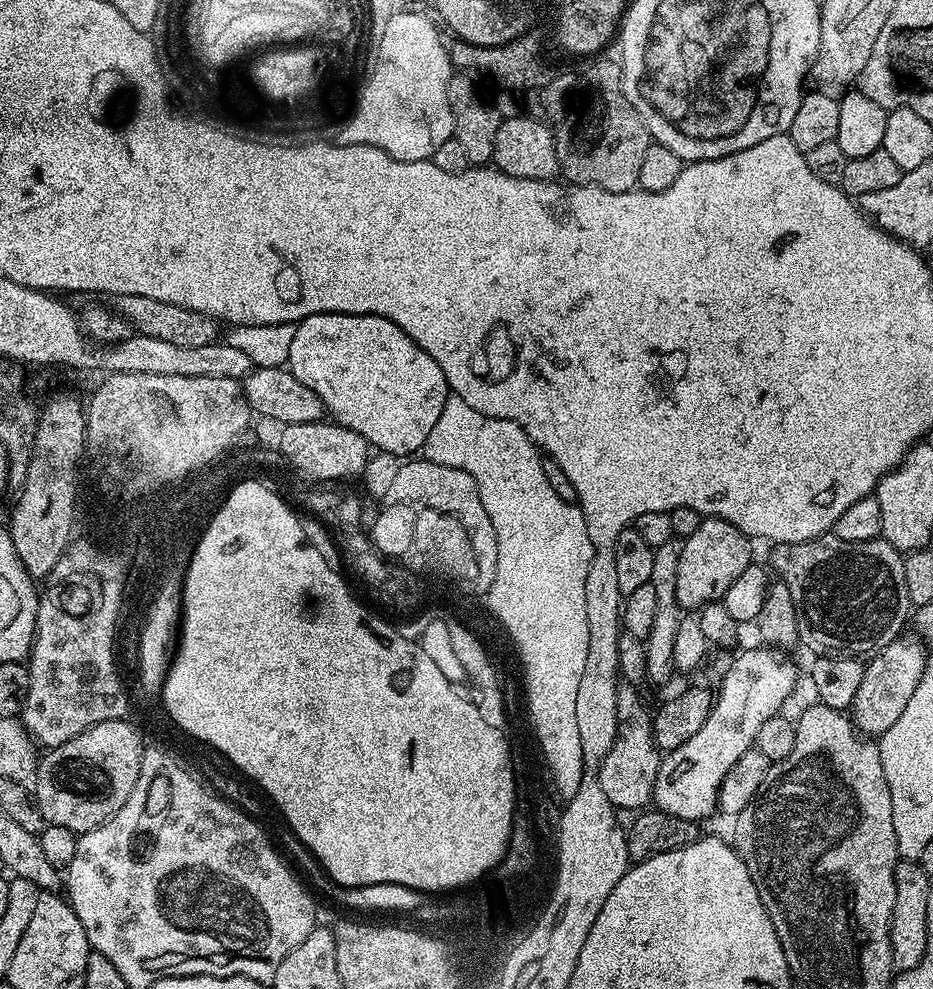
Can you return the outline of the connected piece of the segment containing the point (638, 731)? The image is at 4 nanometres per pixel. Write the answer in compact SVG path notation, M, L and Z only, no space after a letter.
M621 683L618 690L618 730L614 738L614 746L610 746L610 754L601 762L598 776L606 776L606 798L610 798L612 807L617 810L636 808L644 810L653 803L654 782L658 778L658 770L662 759L661 749L656 747L656 734L652 731L653 713L648 712L646 705L633 685Z

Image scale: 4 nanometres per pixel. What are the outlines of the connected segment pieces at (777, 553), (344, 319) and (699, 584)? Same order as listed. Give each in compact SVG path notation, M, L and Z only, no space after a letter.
M825 534L806 542L777 544L771 550L771 571L780 575L777 576L779 583L784 584L786 590L790 590L790 598L794 598L800 644L808 647L812 654L868 658L881 652L905 631L904 623L910 620L910 605L904 556L882 538L866 542L842 542L842 538L834 534Z
M323 312L308 316L295 327L286 367L302 386L310 386L310 390L322 398L327 415L335 423L362 434L373 449L381 448L392 456L408 458L423 449L430 429L438 422L438 414L442 414L442 406L446 406L450 389L442 366L438 366L422 346L394 326L394 322L381 316Z
M713 516L701 519L698 530L680 544L678 558L677 600L684 610L699 610L708 604L723 601L726 590L730 590L738 574L754 563L753 541L738 526Z

